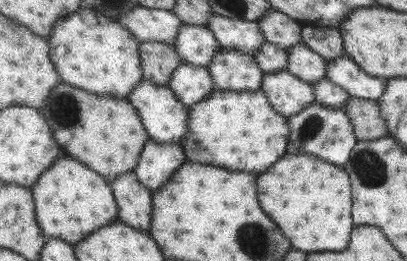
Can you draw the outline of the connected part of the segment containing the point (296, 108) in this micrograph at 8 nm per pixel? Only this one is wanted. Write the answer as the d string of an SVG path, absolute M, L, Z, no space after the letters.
M286 69L264 73L261 89L272 106L285 117L304 110L316 99L312 84Z

